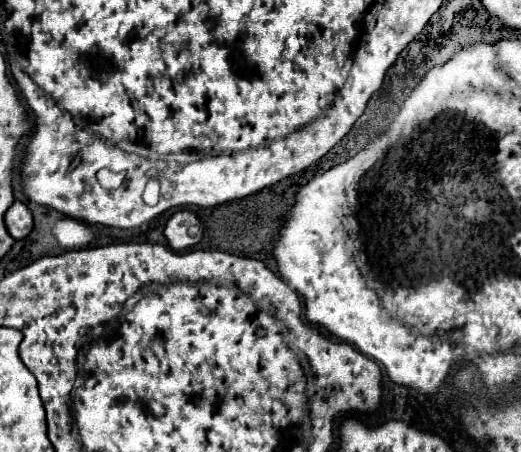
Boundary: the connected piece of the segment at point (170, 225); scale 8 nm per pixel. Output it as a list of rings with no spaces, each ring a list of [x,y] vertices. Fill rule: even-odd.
[[[178,211],[166,223],[164,235],[174,251],[182,251],[196,245],[202,239],[204,225],[194,211]]]

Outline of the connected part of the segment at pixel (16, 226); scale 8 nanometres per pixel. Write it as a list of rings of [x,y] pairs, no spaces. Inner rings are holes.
[[[22,201],[12,203],[12,207],[4,215],[4,221],[6,221],[8,231],[14,235],[14,239],[28,237],[32,231],[32,225],[34,225],[34,217]]]

